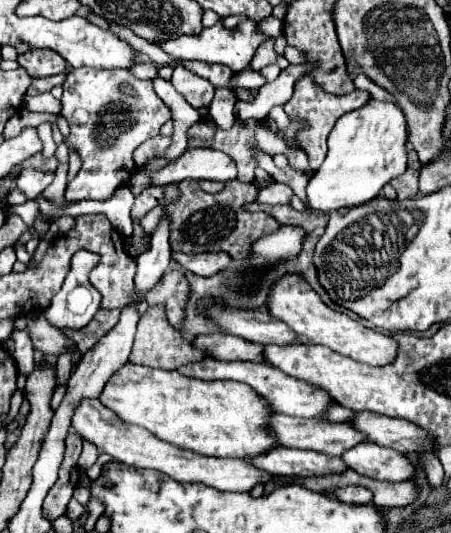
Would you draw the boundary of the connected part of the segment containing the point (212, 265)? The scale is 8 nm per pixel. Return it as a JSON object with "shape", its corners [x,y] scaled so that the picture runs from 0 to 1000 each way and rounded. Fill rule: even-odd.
{"shape":[[[384,471],[384,486],[410,505],[441,520],[468,520],[512,493],[508,478],[499,475],[392,475]]]}

